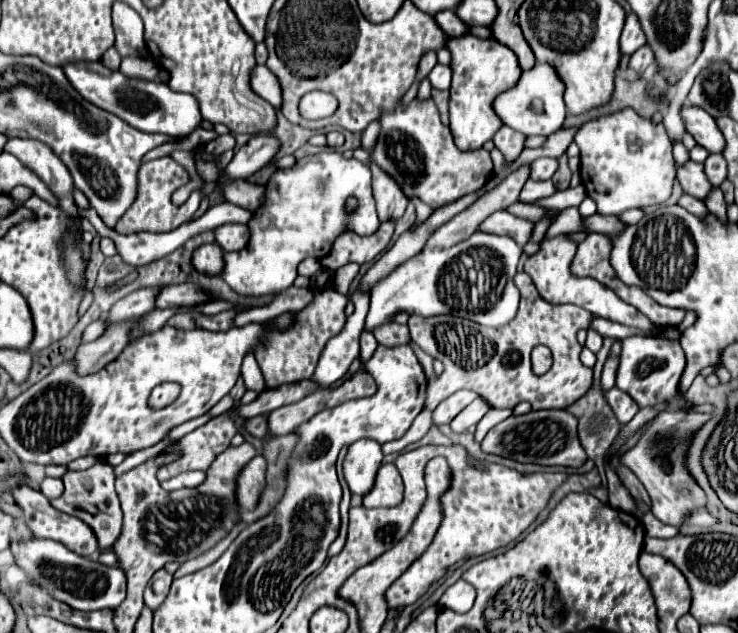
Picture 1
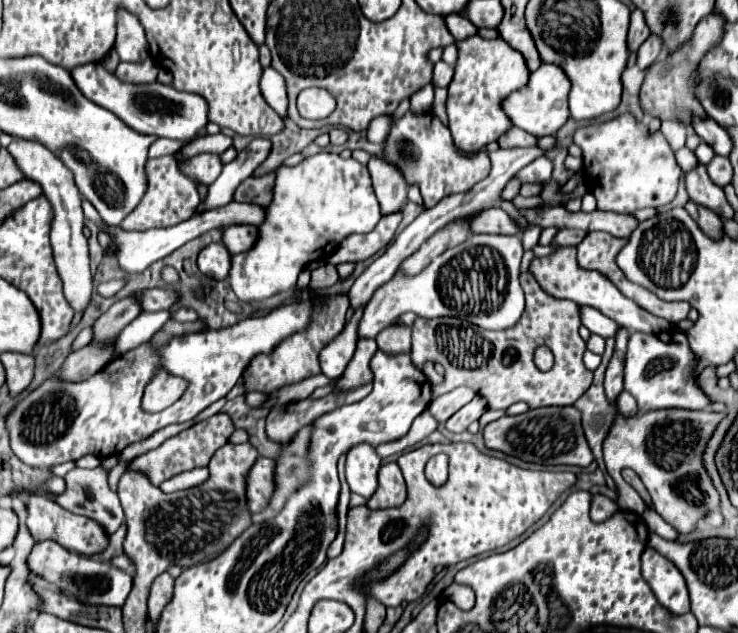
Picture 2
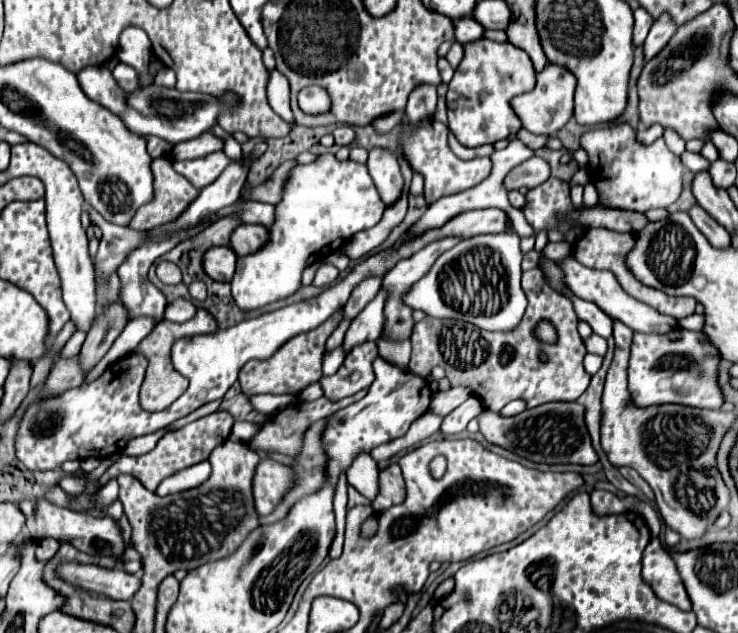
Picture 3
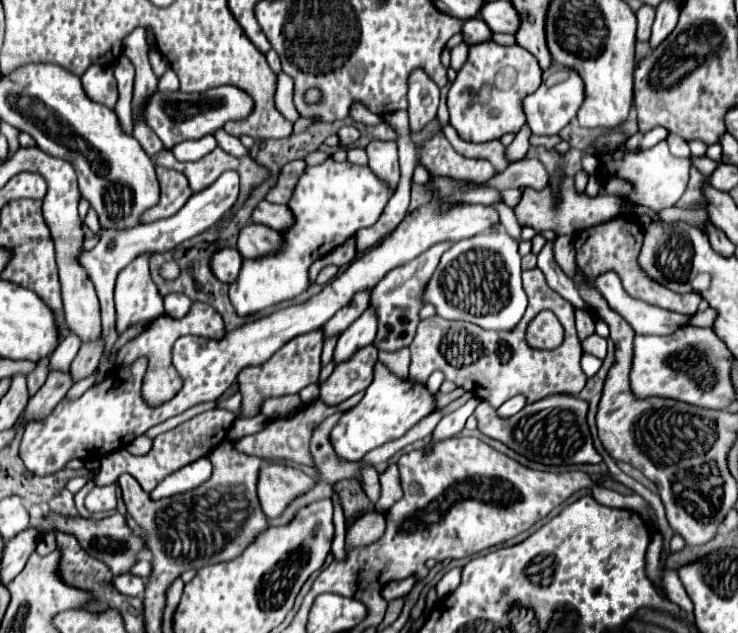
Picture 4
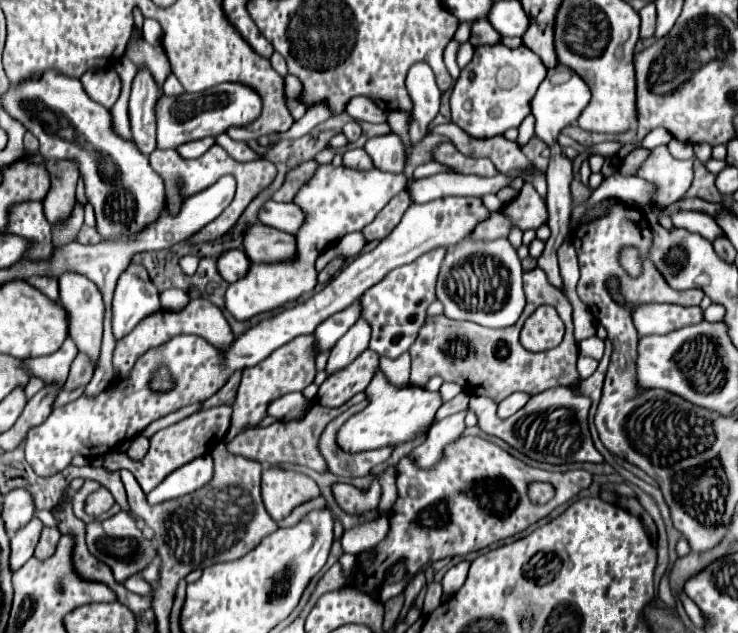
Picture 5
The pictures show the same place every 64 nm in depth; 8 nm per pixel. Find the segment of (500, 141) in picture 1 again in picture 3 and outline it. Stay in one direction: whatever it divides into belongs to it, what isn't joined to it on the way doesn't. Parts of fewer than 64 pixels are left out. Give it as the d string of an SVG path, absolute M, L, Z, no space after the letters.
M520 128L520 132L516 132L516 134L512 134L512 136L510 136L510 140L522 140L528 148L538 150L538 148L542 148L542 146L544 146L546 136L536 136L536 134L530 134L528 130Z

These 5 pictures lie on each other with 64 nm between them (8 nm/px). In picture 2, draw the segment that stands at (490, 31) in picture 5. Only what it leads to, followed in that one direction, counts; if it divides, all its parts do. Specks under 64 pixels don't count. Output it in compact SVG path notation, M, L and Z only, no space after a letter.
M450 14L448 18L444 18L444 22L446 22L446 28L452 32L456 42L464 40L466 36L476 34L476 26L464 14Z

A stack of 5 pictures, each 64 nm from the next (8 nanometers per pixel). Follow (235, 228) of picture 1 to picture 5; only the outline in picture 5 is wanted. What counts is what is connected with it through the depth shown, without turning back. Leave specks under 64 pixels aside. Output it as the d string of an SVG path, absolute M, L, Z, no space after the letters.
M254 224L244 234L244 252L250 262L278 262L296 254L296 240L282 230Z

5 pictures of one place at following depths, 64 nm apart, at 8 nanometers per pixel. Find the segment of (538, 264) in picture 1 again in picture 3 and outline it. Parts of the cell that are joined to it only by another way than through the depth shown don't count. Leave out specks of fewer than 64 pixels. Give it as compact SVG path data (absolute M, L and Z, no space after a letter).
M574 254L566 256L564 260L556 262L560 266L560 270L564 272L564 286L578 298L582 300L588 300L588 302L594 302L604 314L608 314L610 318L614 320L620 320L622 324L626 324L628 328L632 328L634 332L654 332L654 334L666 334L670 330L676 328L676 320L672 316L664 316L660 312L656 312L654 308L650 308L648 304L642 304L638 302L636 298L628 296L620 284L616 282L614 274L612 272L602 272L602 270L590 270L582 264L578 264L578 260L574 258Z

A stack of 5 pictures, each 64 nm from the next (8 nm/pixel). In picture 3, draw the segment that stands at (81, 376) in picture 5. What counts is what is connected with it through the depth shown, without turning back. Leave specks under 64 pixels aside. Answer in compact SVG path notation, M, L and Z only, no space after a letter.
M114 302L106 310L106 314L100 314L94 320L80 352L80 364L86 372L92 370L98 364L98 360L110 350L112 342L120 336L126 324L128 324L128 314L124 312L124 306L118 302Z

